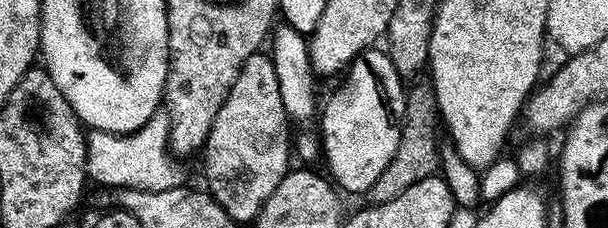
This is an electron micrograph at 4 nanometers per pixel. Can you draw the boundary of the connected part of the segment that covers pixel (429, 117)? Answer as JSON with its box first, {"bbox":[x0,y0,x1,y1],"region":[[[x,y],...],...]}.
{"bbox":[366,81,440,203],"region":[[[417,81],[409,87],[406,97],[406,106],[401,139],[398,140],[397,151],[386,165],[385,171],[374,181],[366,193],[369,203],[389,202],[394,196],[402,196],[410,184],[418,184],[418,180],[431,178],[439,169],[439,147],[437,140],[438,128],[440,129],[439,106],[436,102],[436,93],[429,81]]]}

